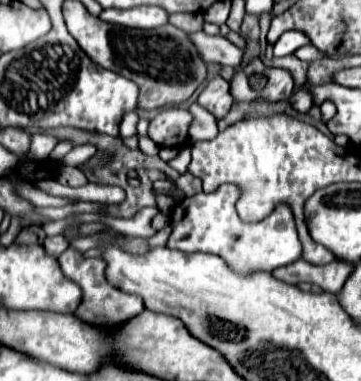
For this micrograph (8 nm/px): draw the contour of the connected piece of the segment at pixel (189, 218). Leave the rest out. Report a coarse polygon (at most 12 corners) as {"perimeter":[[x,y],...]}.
{"perimeter":[[240,188],[184,198],[168,246],[240,272],[302,258],[284,202],[260,224],[236,212]]}

